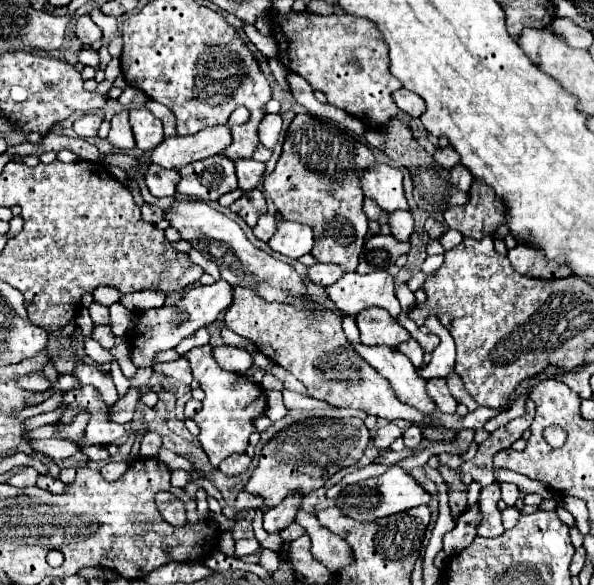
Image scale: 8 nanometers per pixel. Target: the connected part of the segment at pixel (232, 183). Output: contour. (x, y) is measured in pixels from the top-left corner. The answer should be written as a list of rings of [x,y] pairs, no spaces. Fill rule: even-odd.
[[[210,156],[190,162],[180,170],[180,182],[176,190],[194,200],[216,202],[222,194],[238,188],[234,164],[222,156]]]

